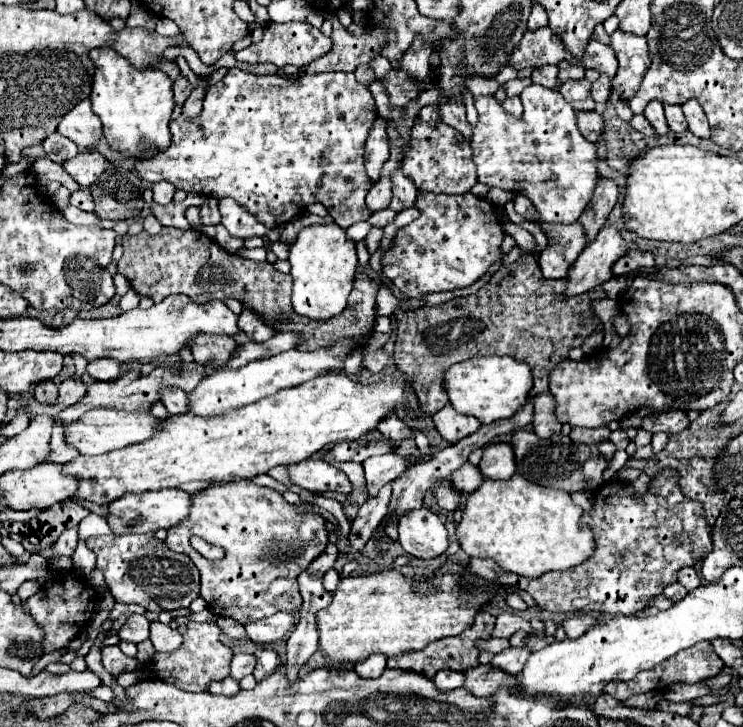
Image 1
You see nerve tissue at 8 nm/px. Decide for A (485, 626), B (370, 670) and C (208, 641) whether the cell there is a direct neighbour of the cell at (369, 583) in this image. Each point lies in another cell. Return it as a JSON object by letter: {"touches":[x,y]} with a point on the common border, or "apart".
{"A":{"touches":[439,639]},"B":{"touches":[371,654]},"C":"apart"}

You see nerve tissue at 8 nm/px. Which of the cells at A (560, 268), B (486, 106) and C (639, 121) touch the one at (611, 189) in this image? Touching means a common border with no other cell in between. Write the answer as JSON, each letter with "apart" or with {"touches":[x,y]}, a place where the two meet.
{"A":{"touches":[583,230]},"B":{"touches":[589,201]},"C":"apart"}

